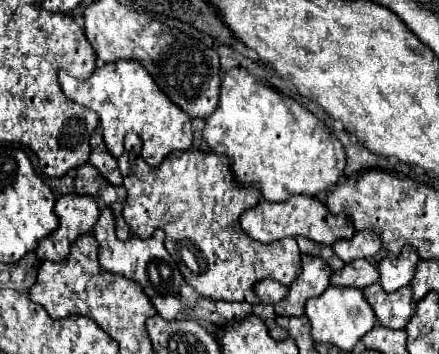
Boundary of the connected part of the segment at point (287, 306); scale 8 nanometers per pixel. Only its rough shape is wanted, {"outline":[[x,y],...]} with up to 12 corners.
{"outline":[[303,255],[301,275],[277,315],[303,315],[305,301],[329,287],[331,269],[321,257]]}

